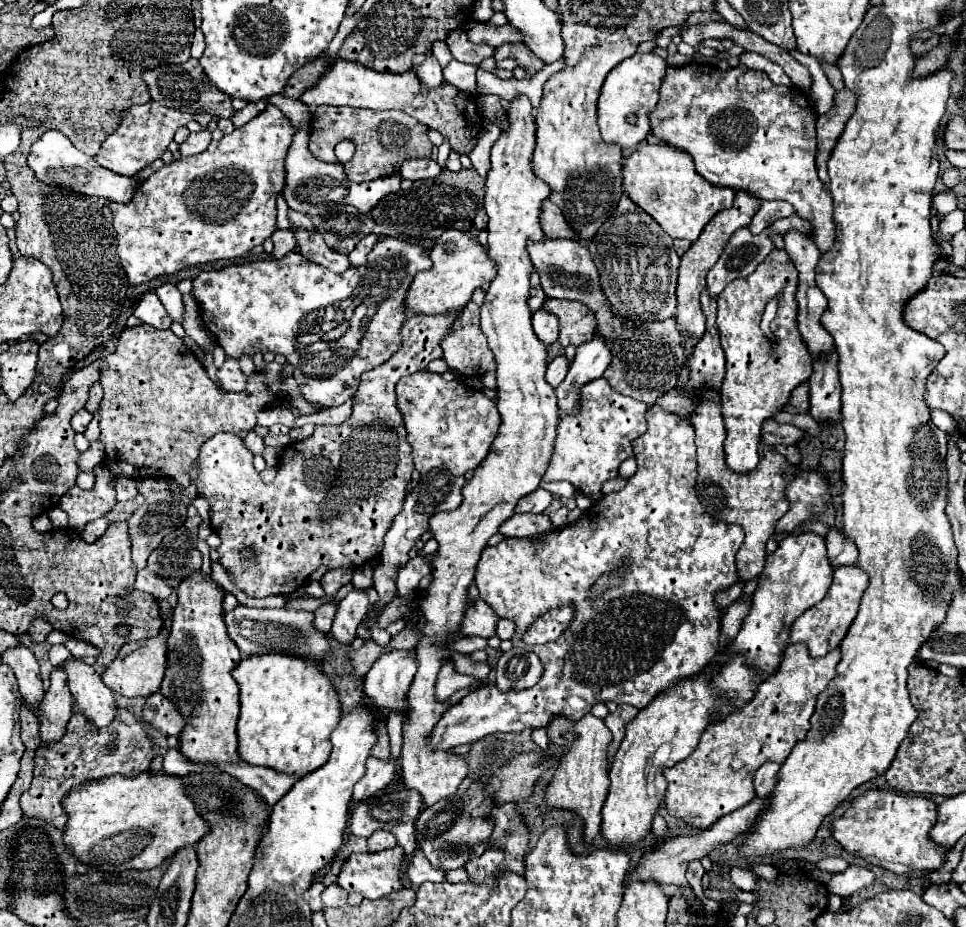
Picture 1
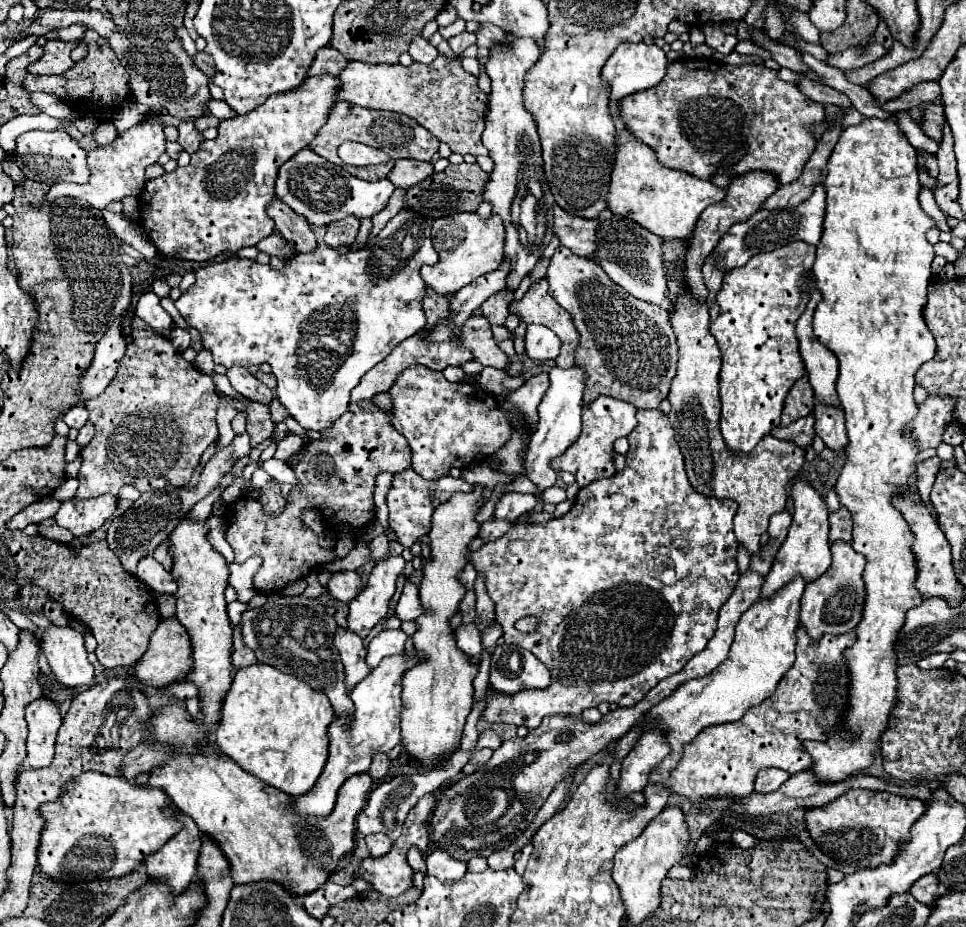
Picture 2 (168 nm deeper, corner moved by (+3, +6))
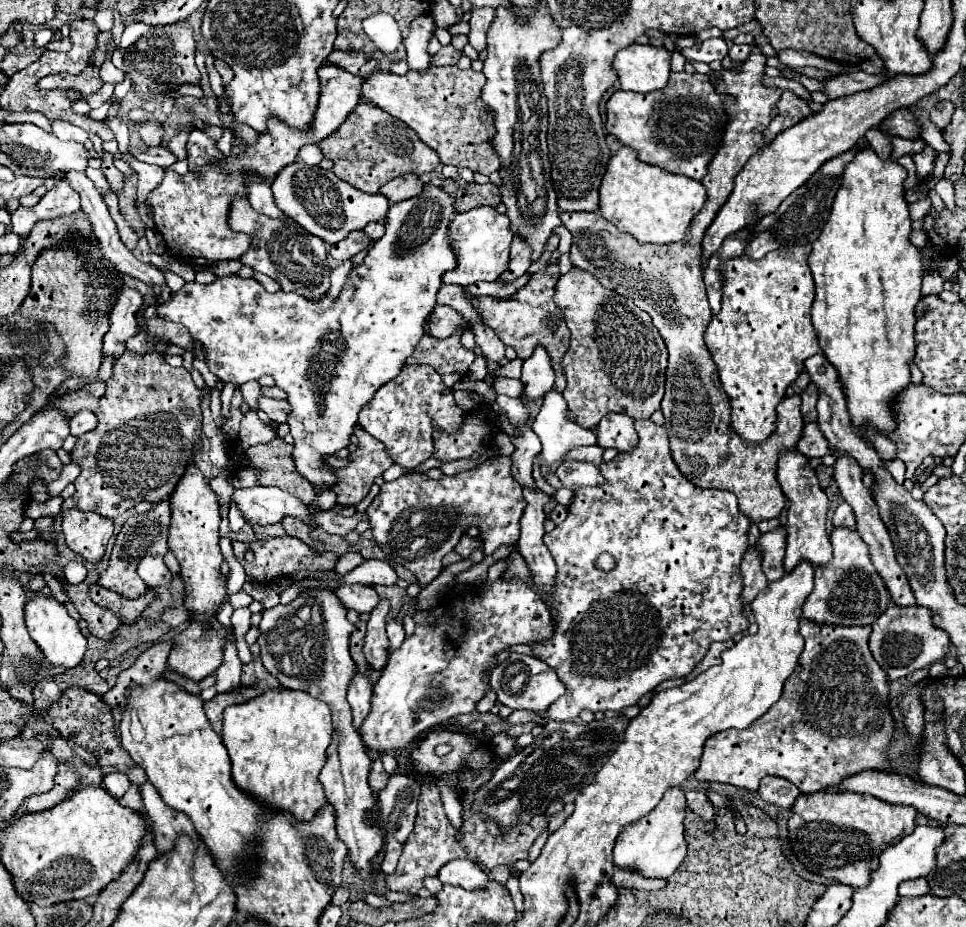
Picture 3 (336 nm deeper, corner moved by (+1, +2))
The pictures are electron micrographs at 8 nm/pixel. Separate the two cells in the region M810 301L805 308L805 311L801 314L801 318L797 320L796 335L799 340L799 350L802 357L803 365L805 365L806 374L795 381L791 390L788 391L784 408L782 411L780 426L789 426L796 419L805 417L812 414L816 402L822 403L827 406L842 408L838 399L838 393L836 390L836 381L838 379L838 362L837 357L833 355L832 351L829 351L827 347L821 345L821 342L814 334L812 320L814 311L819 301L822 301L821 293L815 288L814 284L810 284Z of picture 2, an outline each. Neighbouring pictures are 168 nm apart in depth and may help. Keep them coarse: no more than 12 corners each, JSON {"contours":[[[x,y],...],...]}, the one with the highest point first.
{"contours":[[[812,282],[796,324],[800,355],[816,402],[842,408],[837,357],[812,326],[821,293]],[[807,374],[788,391],[780,426],[812,414],[816,404]]]}

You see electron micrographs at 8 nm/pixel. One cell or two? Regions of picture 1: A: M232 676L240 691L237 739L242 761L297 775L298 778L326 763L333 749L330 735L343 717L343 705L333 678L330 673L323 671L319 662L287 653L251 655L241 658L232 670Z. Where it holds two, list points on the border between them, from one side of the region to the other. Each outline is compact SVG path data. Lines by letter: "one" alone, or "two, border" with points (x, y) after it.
A: one

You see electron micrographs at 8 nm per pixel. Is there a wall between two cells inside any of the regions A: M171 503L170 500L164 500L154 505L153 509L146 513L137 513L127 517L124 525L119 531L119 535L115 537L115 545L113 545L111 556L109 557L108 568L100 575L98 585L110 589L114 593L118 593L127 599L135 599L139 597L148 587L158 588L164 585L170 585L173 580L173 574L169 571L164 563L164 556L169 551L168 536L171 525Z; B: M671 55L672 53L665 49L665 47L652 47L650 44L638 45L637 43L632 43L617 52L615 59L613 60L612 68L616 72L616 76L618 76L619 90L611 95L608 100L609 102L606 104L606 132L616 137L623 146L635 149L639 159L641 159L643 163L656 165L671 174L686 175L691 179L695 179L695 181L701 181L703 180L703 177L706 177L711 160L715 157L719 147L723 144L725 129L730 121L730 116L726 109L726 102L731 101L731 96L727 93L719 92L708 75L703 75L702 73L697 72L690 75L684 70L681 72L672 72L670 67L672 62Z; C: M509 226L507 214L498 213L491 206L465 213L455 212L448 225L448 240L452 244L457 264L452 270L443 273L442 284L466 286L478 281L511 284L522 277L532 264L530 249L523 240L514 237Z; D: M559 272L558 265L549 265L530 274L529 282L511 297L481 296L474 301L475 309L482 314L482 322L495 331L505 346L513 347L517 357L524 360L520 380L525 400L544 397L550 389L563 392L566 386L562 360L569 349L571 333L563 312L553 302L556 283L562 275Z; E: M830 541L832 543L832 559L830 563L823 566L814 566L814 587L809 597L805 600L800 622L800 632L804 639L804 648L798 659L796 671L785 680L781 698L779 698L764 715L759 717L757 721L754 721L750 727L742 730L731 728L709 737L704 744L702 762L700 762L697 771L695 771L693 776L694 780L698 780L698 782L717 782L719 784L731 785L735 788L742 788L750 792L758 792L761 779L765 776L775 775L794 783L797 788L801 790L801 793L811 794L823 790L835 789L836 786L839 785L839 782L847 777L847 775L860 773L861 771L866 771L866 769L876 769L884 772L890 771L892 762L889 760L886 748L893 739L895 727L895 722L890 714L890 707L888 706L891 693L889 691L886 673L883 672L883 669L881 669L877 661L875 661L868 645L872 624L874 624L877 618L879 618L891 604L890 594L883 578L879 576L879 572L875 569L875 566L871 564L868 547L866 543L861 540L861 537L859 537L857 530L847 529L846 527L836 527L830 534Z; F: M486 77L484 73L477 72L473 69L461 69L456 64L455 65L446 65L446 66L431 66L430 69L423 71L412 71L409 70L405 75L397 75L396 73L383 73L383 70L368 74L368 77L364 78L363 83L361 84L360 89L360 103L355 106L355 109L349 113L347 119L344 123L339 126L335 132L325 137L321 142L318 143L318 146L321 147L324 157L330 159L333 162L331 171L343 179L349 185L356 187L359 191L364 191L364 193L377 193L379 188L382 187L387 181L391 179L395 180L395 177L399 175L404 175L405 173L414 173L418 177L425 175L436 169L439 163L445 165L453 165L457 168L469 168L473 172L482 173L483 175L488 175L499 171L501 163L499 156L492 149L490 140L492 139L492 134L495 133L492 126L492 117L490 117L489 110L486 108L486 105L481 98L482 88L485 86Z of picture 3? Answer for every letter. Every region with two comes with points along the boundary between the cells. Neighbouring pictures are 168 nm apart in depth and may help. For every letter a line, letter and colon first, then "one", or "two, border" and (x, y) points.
A: two, border (163, 556), (147, 554), (138, 563), (136, 572), (148, 586)
B: two, border (672, 72), (666, 84), (653, 91), (644, 93), (619, 90)
C: two, border (514, 237), (509, 246), (507, 267), (498, 277), (498, 280)
D: two, border (523, 359), (527, 358), (539, 343), (552, 361), (554, 388)
E: two, border (802, 618), (804, 617), (816, 624), (871, 626)
F: two, border (361, 99), (367, 100), (379, 109), (385, 110), (402, 120), (437, 153), (440, 161)

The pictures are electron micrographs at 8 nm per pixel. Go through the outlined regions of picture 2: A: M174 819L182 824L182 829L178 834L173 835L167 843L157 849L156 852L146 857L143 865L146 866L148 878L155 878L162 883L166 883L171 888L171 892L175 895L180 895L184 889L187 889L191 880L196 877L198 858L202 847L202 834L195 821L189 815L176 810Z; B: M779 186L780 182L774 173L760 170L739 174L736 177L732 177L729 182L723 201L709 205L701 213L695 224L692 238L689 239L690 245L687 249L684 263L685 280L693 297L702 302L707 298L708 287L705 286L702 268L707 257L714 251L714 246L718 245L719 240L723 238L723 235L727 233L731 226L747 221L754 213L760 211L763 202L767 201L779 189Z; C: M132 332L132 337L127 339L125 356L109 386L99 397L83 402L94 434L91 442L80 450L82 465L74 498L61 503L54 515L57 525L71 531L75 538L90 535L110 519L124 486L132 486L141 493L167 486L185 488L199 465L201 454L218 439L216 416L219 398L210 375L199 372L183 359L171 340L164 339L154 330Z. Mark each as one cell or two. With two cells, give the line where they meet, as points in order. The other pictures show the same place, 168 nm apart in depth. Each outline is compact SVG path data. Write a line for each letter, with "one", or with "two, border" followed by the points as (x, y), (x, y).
A: one
B: one
C: two, border (117, 497), (110, 493), (103, 493), (95, 497), (74, 498)

